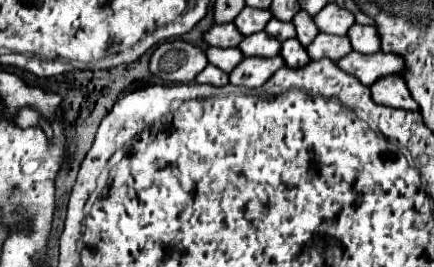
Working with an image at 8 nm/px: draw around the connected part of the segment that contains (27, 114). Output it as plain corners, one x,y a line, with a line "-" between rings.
22,109
20,113
18,113
18,117
16,117
16,123
20,125
20,127
30,127
30,125
42,125
44,127
44,131
46,133
52,133
52,129
48,127
48,123
46,121
42,121
42,117
34,111
34,109

